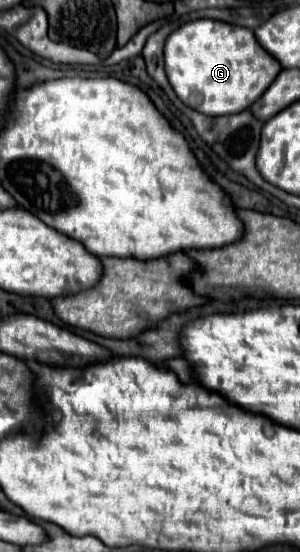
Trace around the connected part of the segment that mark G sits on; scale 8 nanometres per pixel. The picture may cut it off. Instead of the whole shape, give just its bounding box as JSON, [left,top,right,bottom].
[165,19,281,115]

